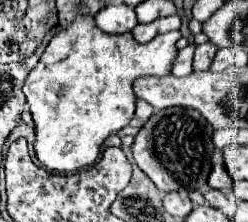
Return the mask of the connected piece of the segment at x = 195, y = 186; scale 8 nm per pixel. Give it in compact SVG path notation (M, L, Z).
M168 108L154 112L134 138L132 152L140 170L156 184L160 192L188 194L200 190L212 170L212 126L190 108Z

